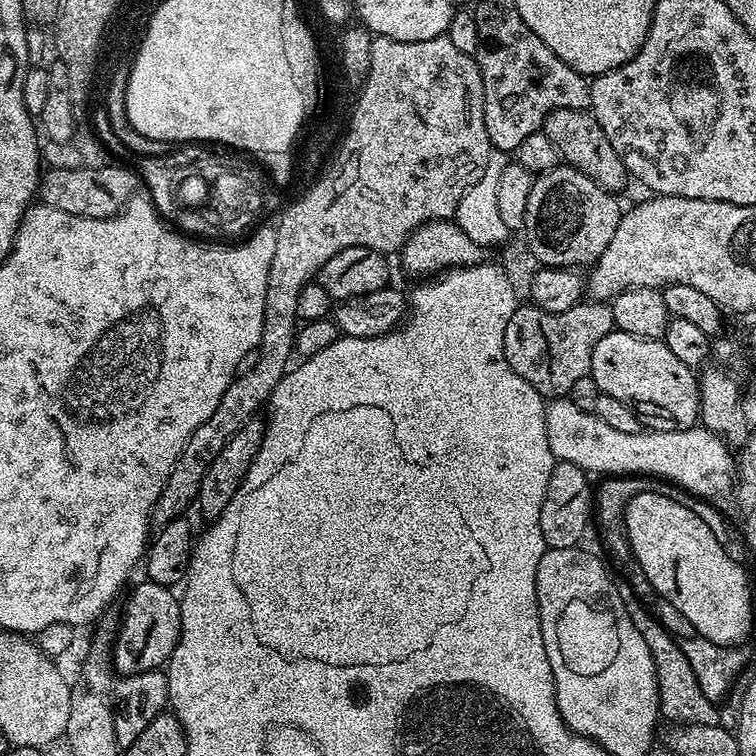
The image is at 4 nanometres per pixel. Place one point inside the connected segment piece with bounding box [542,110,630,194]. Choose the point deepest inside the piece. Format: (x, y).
(581, 143)

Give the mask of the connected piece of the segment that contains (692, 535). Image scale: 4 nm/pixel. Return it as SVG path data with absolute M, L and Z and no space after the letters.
M650 491L638 493L625 505L624 524L633 558L645 571L647 587L655 595L666 598L666 602L670 602L670 606L674 606L674 610L678 610L678 614L682 614L682 618L692 624L695 635L704 636L715 644L743 645L743 640L752 628L752 588L748 585L743 566L735 560L737 557L720 544L714 534L710 534L708 520L699 511L692 511L660 492Z

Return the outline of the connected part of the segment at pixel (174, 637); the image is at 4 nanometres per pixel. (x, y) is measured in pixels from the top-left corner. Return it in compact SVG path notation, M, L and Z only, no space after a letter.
M143 583L129 594L114 636L114 668L121 677L163 669L180 641L182 614L177 593L161 584Z

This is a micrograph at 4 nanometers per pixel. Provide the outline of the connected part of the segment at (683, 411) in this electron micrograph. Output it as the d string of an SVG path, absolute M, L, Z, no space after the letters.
M619 330L610 331L594 348L593 362L591 373L594 382L598 382L601 393L606 396L613 396L618 398L618 402L626 402L626 406L630 406L636 411L636 416L639 418L641 425L645 429L653 432L661 432L662 430L682 430L685 432L688 428L696 428L700 419L700 385L698 383L698 376L695 371L686 366L682 366L682 362L678 362L678 358L674 358L674 354L670 354L670 350L660 340L643 340L634 334L626 334Z

